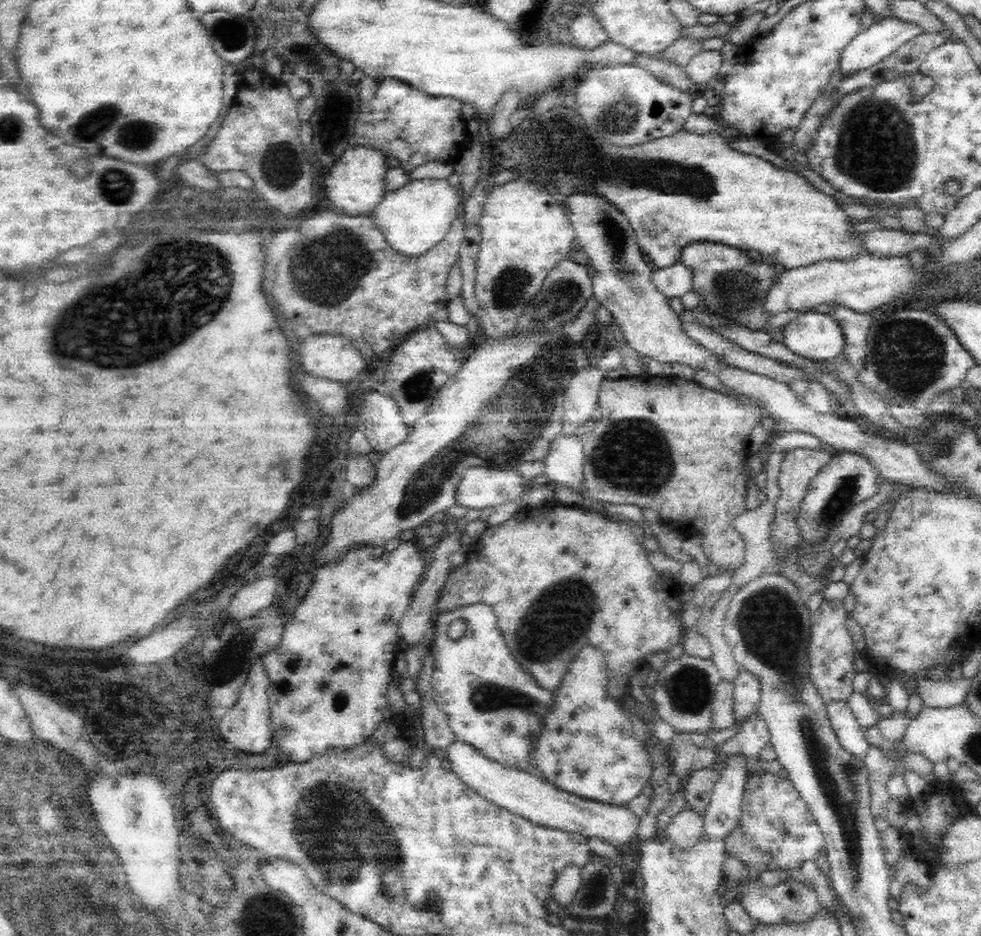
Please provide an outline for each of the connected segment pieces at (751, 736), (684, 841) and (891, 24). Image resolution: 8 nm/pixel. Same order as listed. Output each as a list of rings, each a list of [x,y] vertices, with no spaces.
[[[761,717],[750,719],[743,733],[727,739],[721,746],[716,740],[708,740],[708,748],[724,755],[726,759],[740,759],[761,756],[762,748],[769,741],[769,733]]]
[[[688,810],[677,813],[668,827],[668,837],[681,852],[696,848],[704,838],[703,817]]]
[[[883,20],[872,24],[869,28],[864,30],[858,37],[855,37],[839,52],[839,61],[836,67],[836,78],[838,80],[846,80],[854,74],[858,74],[860,70],[866,70],[886,60],[892,52],[895,51],[902,44],[906,44],[908,40],[912,40],[916,36],[919,36],[922,30],[914,23],[904,20]]]

